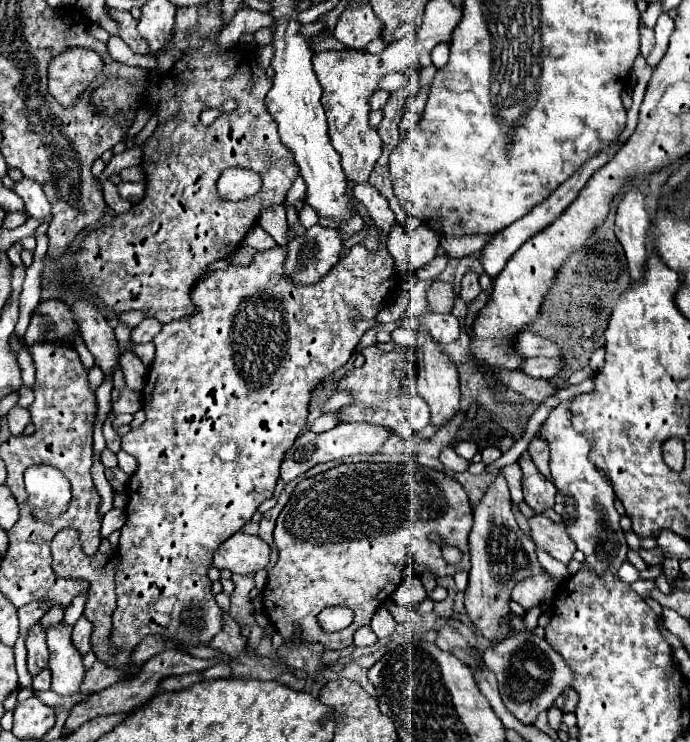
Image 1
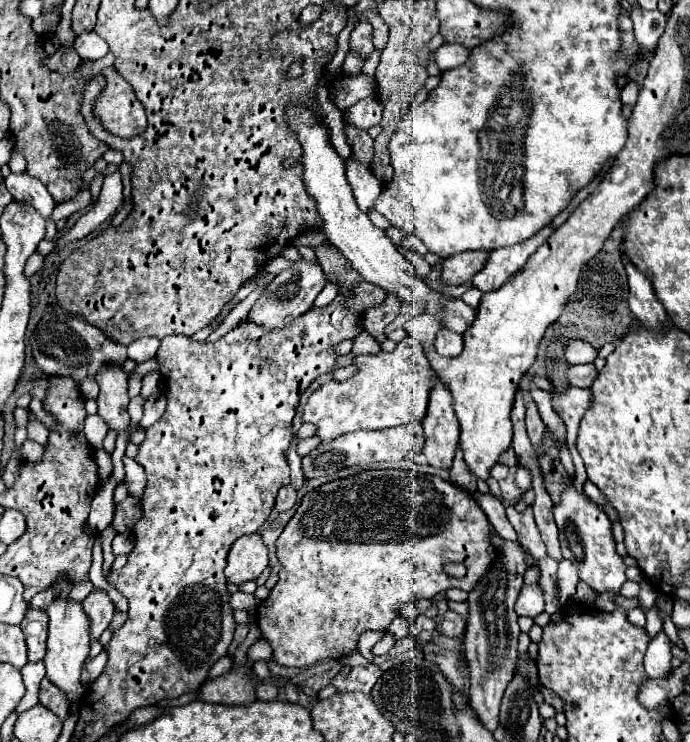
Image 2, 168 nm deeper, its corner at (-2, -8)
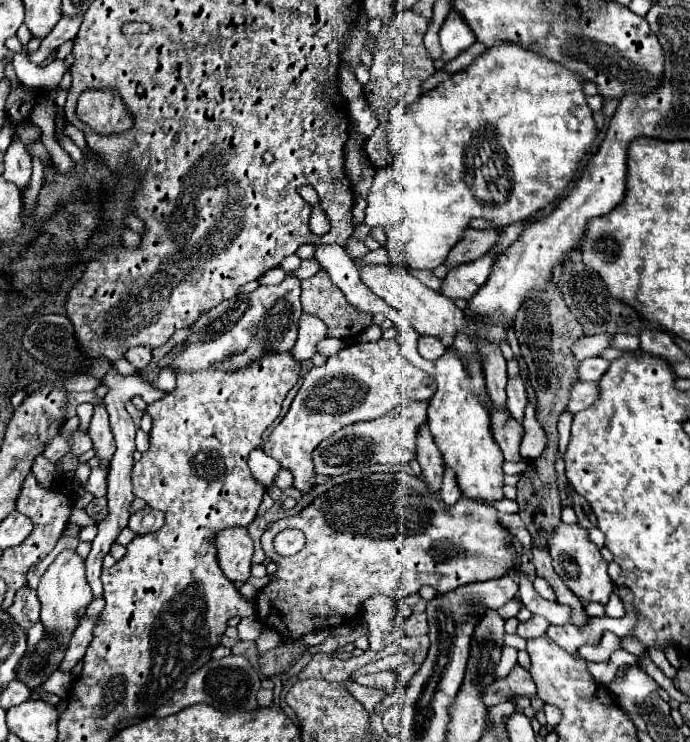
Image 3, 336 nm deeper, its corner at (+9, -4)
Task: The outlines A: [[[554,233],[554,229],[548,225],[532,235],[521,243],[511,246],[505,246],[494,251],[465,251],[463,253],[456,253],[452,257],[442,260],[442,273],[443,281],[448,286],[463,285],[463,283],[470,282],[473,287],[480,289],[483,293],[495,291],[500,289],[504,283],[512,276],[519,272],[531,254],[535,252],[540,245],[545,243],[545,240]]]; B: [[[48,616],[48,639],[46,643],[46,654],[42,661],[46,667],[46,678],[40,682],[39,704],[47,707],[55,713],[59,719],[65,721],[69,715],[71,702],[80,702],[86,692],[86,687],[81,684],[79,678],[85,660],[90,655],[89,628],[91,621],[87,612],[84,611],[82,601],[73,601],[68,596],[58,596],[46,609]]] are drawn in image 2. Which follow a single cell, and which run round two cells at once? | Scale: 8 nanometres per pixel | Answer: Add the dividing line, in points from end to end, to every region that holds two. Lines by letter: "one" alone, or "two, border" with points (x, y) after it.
A: two, border (490, 251), (482, 267), (470, 281)
B: two, border (46, 678), (61, 690), (70, 702)

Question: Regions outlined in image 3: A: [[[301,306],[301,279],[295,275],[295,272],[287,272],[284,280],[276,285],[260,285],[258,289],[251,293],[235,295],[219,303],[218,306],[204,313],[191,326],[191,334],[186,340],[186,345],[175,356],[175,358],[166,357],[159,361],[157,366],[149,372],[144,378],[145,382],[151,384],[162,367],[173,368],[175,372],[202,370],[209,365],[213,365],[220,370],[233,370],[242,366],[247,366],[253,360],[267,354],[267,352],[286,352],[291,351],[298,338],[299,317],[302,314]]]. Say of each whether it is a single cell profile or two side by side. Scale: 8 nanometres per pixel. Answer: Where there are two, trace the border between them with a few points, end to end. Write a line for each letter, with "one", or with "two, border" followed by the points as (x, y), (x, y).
A: one

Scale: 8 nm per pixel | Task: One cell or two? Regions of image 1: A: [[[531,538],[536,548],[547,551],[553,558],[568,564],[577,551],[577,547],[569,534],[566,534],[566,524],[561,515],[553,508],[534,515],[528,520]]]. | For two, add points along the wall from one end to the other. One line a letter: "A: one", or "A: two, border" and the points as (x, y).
A: one

